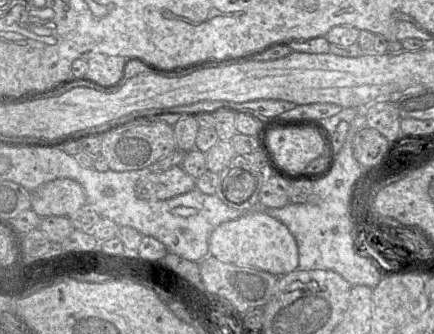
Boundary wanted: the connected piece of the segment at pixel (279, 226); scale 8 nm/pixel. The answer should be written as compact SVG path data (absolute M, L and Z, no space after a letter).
M264 209L249 211L216 227L209 238L209 255L224 263L265 271L274 276L286 275L299 265L295 238L283 223L269 216Z

